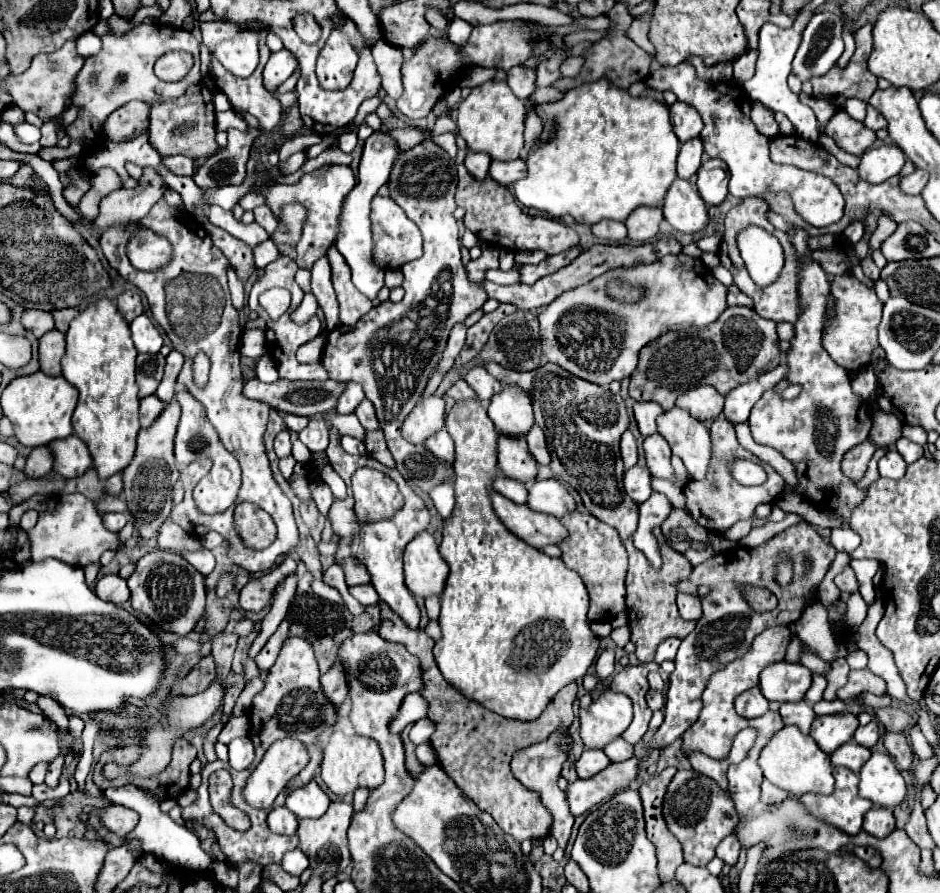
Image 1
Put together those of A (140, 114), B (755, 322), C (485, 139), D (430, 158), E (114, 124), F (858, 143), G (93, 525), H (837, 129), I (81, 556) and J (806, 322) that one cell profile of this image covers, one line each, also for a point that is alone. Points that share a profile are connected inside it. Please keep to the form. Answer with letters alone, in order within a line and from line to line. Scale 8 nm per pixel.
A E
B
C
D
F H
G I
J

